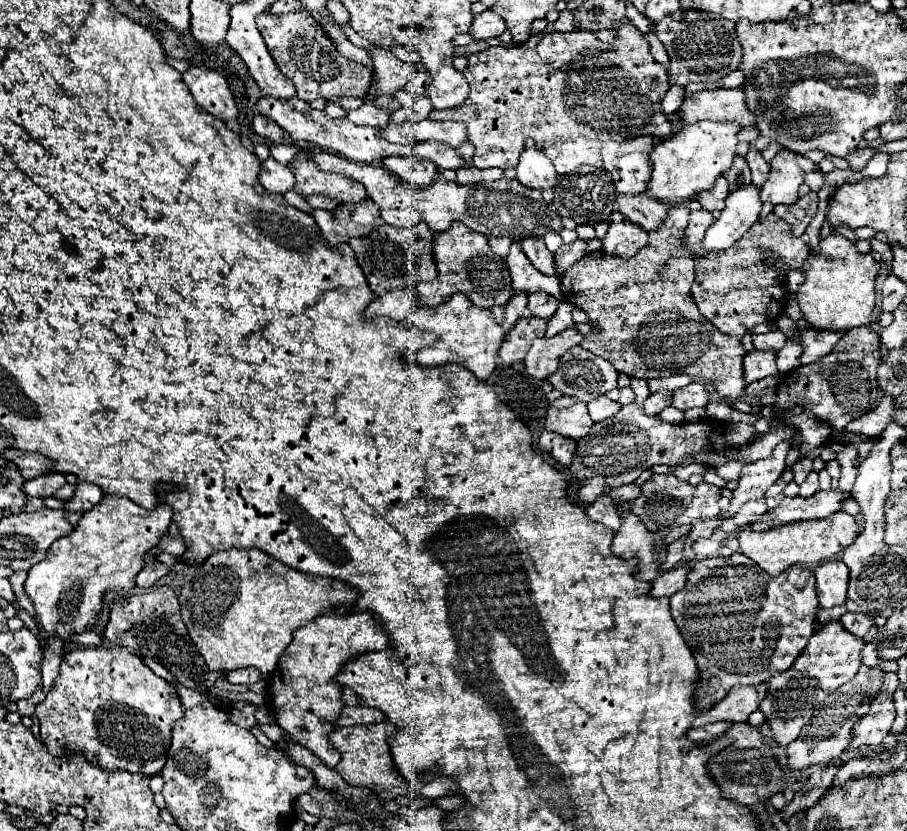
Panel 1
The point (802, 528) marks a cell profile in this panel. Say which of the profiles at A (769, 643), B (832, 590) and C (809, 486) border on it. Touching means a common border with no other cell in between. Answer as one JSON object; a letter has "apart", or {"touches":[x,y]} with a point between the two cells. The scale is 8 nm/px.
{"A":{"touches":[766,572]},"B":{"touches":[822,561]},"C":"apart"}

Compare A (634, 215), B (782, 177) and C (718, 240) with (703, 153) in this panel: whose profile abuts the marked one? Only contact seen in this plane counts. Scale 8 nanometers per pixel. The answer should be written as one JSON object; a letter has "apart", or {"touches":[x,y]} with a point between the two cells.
{"A":{"touches":[655,199]},"B":"apart","C":"apart"}

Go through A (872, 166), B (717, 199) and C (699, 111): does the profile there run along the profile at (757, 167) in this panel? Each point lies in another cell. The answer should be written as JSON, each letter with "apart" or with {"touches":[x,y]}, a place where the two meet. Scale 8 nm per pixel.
{"A":"apart","B":"apart","C":"apart"}

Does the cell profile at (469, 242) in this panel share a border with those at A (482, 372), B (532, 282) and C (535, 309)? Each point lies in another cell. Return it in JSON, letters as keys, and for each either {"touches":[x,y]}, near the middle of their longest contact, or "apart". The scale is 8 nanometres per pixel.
{"A":{"touches":[451,297]},"B":{"touches":[510,276]},"C":"apart"}

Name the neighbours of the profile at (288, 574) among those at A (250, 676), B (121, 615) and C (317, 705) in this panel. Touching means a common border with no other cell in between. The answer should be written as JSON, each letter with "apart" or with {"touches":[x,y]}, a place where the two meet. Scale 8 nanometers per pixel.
{"A":{"touches":[247,666]},"B":{"touches":[193,641]},"C":{"touches":[297,630]}}

